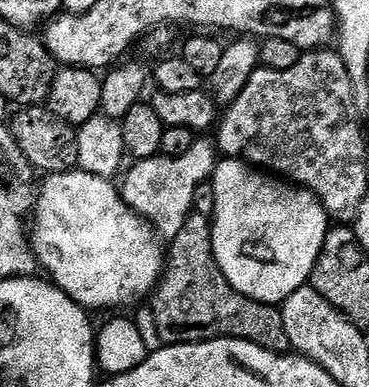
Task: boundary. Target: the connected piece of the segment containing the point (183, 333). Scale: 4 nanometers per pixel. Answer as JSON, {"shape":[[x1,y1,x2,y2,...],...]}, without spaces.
{"shape":[[193,212,186,218,178,236,168,245,165,270,157,287,151,293,152,300,151,310,155,314,155,326,159,326,162,345,202,344,205,340,246,340,272,352,285,354,290,351,280,307,255,302,239,294,233,289,231,282,223,278,223,270,219,270,213,253,213,229,210,217,198,212]]}

